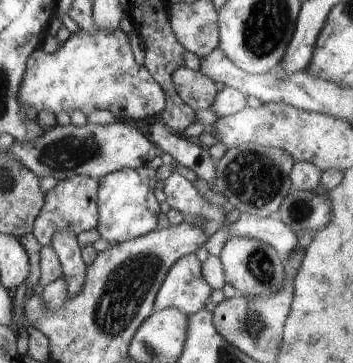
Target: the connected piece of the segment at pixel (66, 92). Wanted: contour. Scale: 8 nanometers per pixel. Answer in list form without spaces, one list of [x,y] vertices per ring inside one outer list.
[[[80,28],[57,52],[46,53],[39,48],[29,55],[18,102],[23,110],[33,108],[38,113],[51,110],[55,115],[81,110],[88,116],[94,110],[109,110],[117,121],[135,123],[145,118],[158,118],[165,108],[166,96],[154,76],[135,62],[129,35],[120,28],[114,33]]]

